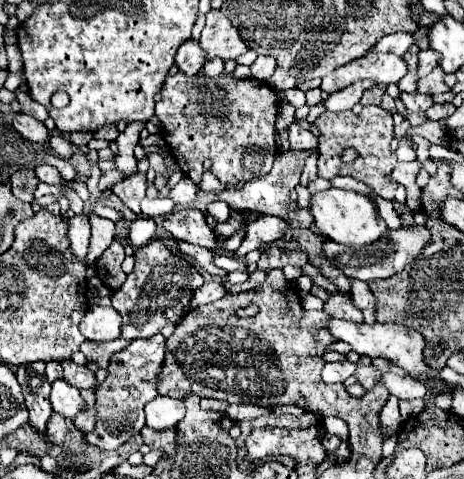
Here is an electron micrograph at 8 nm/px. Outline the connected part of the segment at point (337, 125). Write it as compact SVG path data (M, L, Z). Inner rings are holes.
M364 107L360 115L354 115L352 111L342 111L342 113L330 113L324 111L316 123L320 129L318 137L318 177L322 179L334 179L338 175L348 175L354 177L366 185L370 185L380 197L384 199L394 199L394 189L396 183L388 179L390 171L396 165L396 155L390 151L390 141L392 141L392 113L384 111L382 107ZM348 147L354 147L360 157L346 165L340 159L340 153Z

